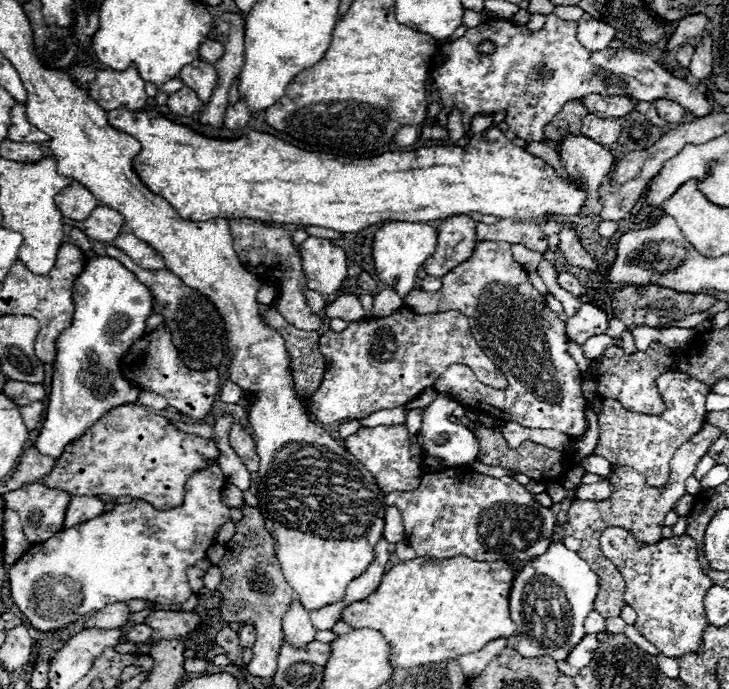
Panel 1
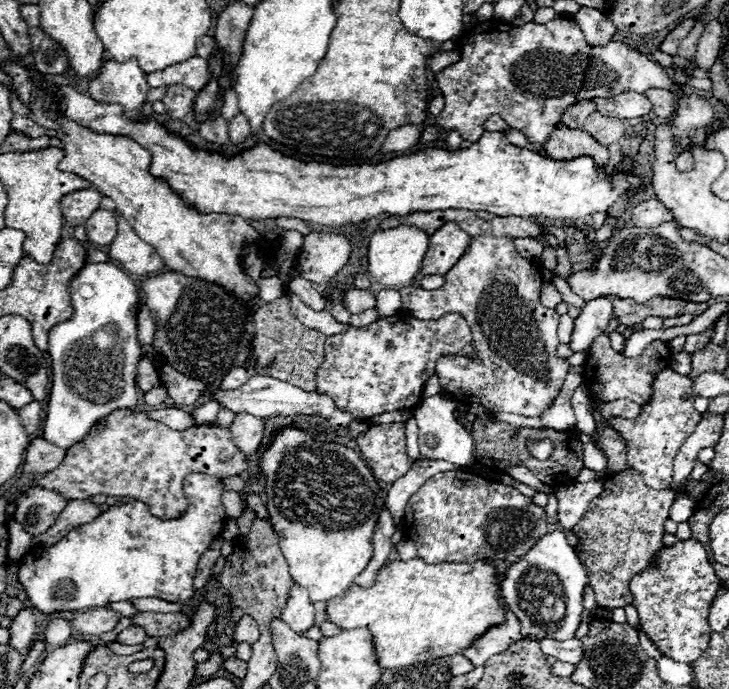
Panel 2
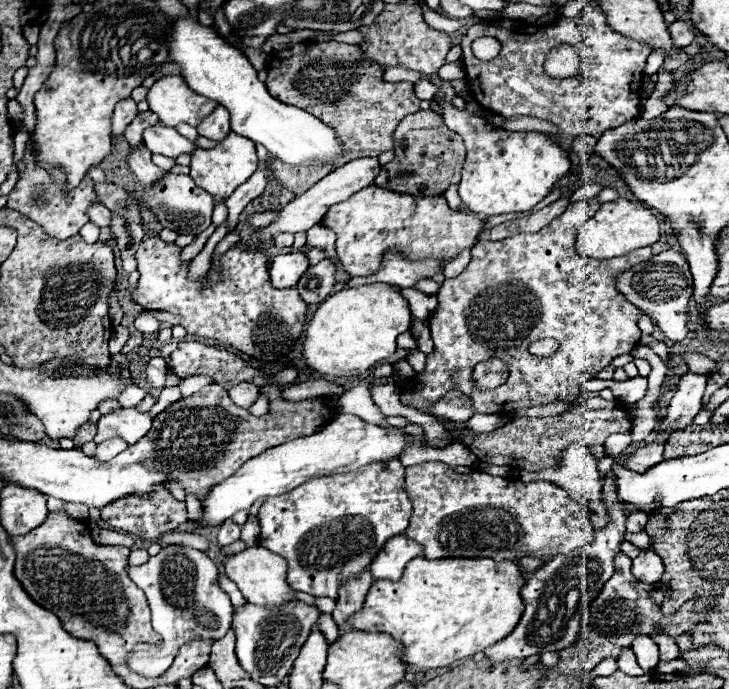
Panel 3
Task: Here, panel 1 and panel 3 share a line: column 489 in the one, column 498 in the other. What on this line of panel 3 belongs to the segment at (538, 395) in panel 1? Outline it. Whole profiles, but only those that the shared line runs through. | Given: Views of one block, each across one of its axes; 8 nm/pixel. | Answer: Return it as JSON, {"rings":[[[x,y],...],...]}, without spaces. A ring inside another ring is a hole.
{"rings":[[[590,198],[586,202],[576,202],[576,204],[572,202],[560,218],[556,218],[554,222],[550,222],[550,226],[542,228],[536,234],[516,234],[512,238],[504,238],[498,242],[480,240],[472,248],[472,260],[468,268],[456,278],[446,278],[436,294],[438,306],[428,320],[434,340],[434,352],[428,354],[424,372],[414,376],[414,392],[402,394],[402,402],[406,406],[430,414],[430,406],[448,390],[460,390],[466,396],[470,396],[474,402],[474,410],[482,414],[512,412],[516,408],[542,406],[556,400],[574,402],[580,392],[580,382],[594,378],[594,374],[606,368],[614,356],[626,354],[638,344],[640,340],[638,320],[644,316],[644,312],[634,304],[630,304],[616,290],[616,278],[622,272],[630,270],[632,266],[646,262],[652,256],[652,250],[650,248],[632,250],[630,254],[612,258],[610,262],[600,262],[582,256],[574,248],[576,232],[600,206],[602,204],[598,202],[598,198]],[[542,338],[558,340],[560,342],[558,352],[550,356],[532,356],[528,352],[528,344]],[[490,356],[508,362],[510,376],[498,388],[478,390],[472,380],[472,368]]]}

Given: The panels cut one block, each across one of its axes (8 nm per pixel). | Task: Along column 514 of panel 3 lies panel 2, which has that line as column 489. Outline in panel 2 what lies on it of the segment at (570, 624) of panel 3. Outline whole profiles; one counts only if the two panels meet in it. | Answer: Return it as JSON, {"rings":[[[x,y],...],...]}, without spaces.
{"rings":[[[504,602],[504,610],[506,610],[504,624],[488,628],[480,638],[474,640],[472,648],[462,650],[462,656],[466,656],[474,666],[486,664],[486,660],[492,658],[494,654],[500,654],[500,652],[508,650],[514,642],[526,638],[526,636],[522,636],[522,632],[520,632],[518,618],[514,616],[514,612],[508,608],[506,602]]]}

